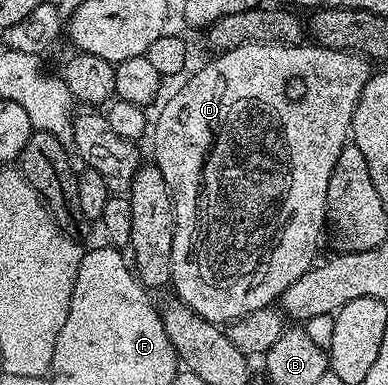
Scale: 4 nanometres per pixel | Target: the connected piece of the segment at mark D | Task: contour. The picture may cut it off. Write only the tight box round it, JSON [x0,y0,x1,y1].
[151,43,371,327]

